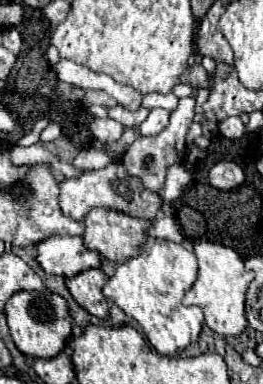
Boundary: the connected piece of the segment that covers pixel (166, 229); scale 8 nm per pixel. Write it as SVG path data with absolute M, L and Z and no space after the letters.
M165 215L165 217L161 217L161 219L155 219L155 221L151 223L151 227L147 227L145 233L151 235L151 237L175 241L175 243L181 243L181 241L183 241L183 235L181 235L181 231L179 231L179 227L175 225L175 221L173 221L171 215Z

